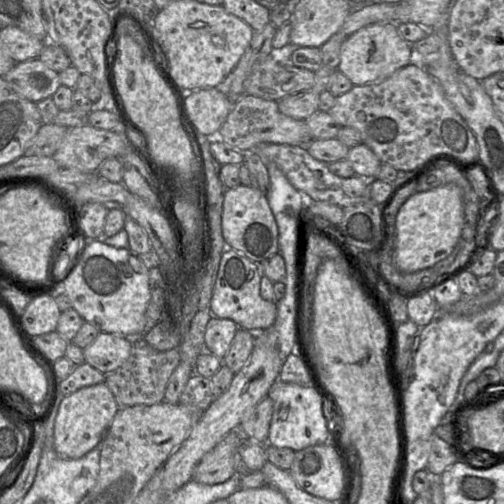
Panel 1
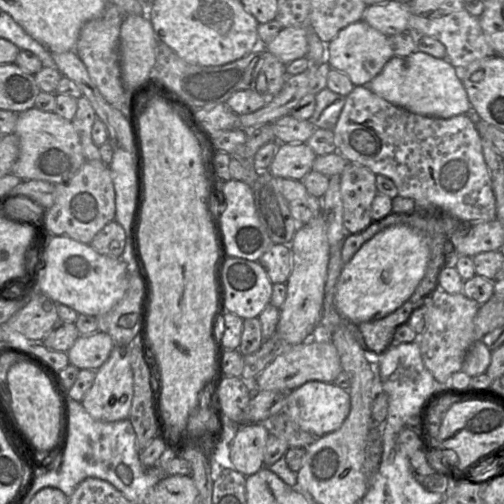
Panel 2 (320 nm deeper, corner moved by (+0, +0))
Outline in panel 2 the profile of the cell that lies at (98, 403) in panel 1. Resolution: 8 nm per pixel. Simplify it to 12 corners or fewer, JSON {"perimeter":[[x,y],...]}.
{"perimeter":[[115,345],[81,401],[95,420],[128,419],[130,347]]}

